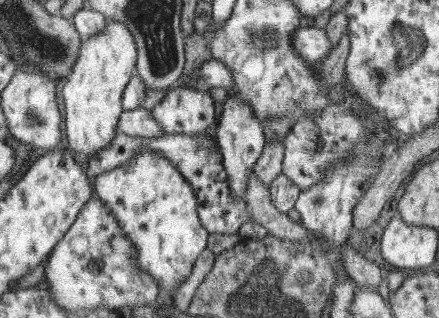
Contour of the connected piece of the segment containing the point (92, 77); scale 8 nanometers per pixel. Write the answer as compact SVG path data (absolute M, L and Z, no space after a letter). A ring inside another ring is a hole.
M107 21L107 25L108 29L103 34L84 41L79 59L62 86L66 109L65 133L68 146L77 159L81 155L93 159L95 153L113 143L119 133L119 121L126 111L122 101L125 88L137 73L139 52L131 31L117 21Z

